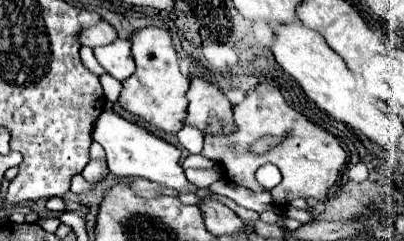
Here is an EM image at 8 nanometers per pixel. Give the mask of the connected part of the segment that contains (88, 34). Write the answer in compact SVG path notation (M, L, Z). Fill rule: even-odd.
M100 21L98 25L90 27L90 29L84 29L80 33L80 43L82 45L88 45L88 47L96 47L96 45L110 45L112 41L118 39L118 33L116 29L106 23L106 21Z

